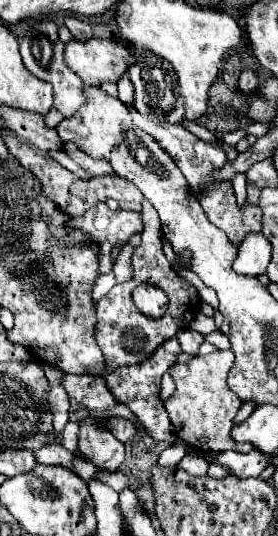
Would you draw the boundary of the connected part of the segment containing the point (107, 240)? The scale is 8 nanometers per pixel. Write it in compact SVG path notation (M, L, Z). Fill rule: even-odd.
M96 203L82 217L70 219L70 227L82 229L100 247L100 273L112 269L110 251L120 241L130 241L134 233L142 233L142 215L136 211L110 211L106 203Z

